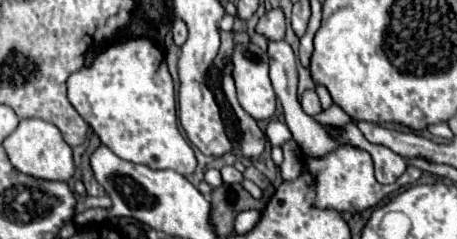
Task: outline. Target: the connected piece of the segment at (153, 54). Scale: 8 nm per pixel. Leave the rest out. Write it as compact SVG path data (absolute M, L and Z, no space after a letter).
M128 39L106 47L96 55L92 65L78 69L66 81L68 101L78 115L94 129L100 141L110 147L120 159L130 163L142 163L152 169L172 169L180 175L190 175L196 169L196 157L188 141L180 135L176 123L176 99L174 85L166 65L164 53L150 39Z

